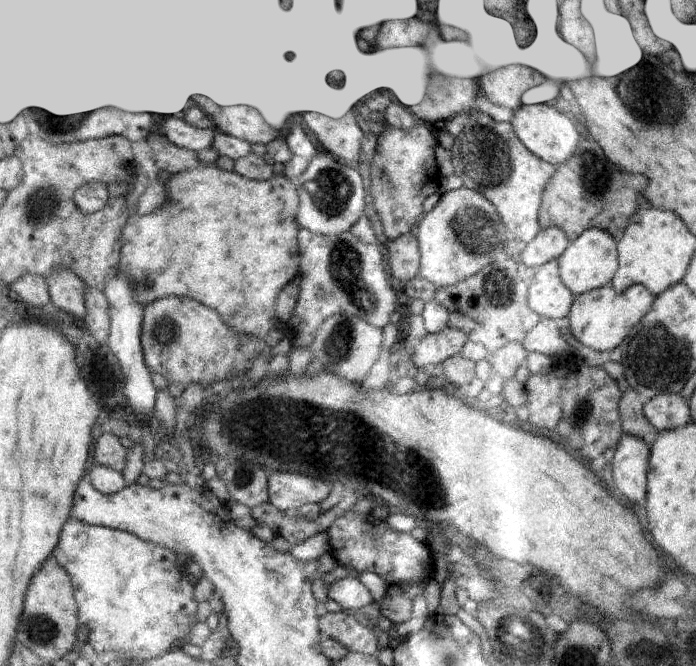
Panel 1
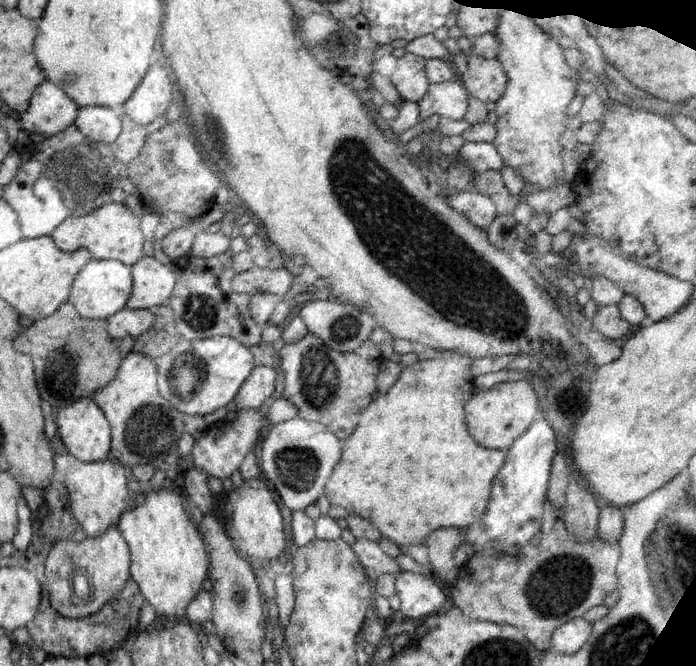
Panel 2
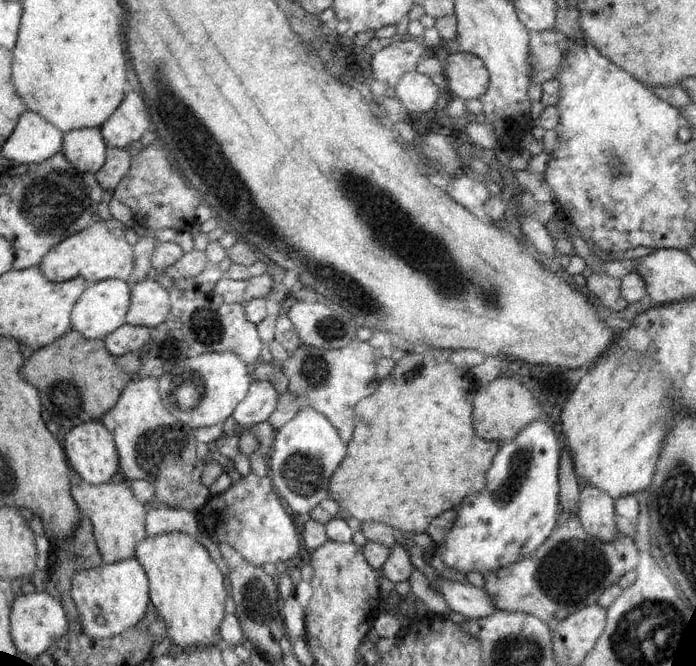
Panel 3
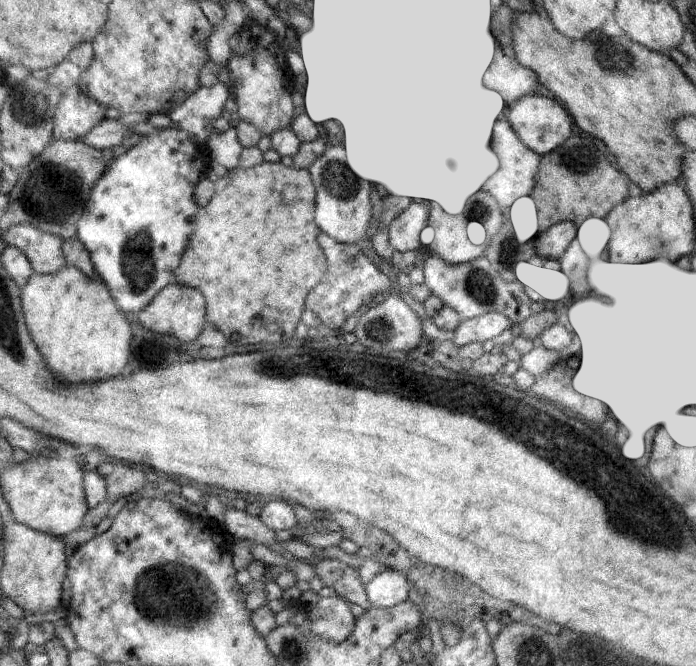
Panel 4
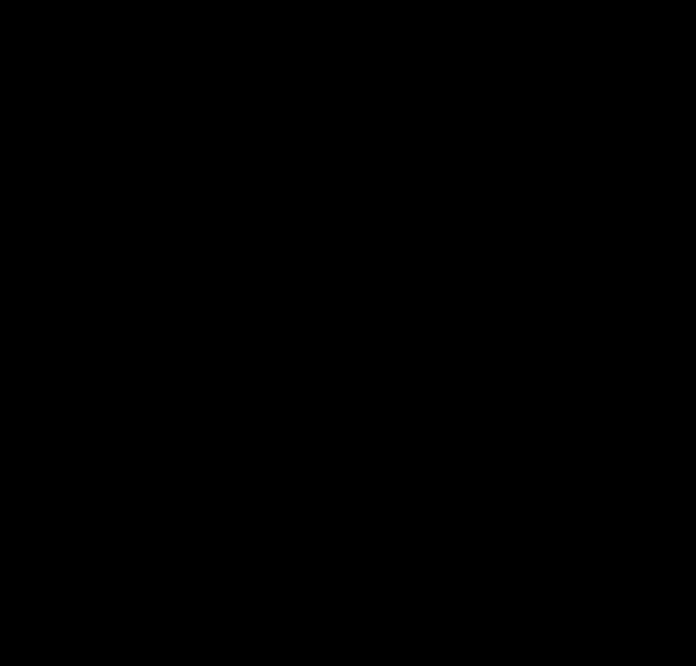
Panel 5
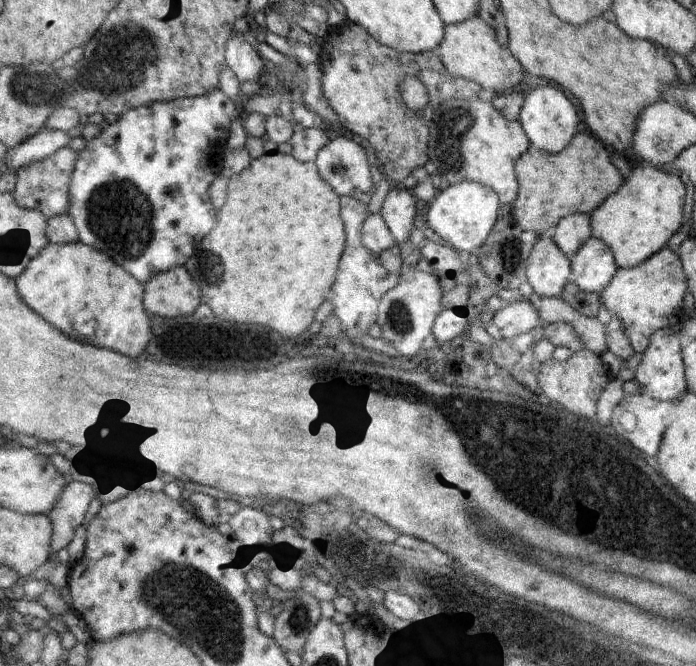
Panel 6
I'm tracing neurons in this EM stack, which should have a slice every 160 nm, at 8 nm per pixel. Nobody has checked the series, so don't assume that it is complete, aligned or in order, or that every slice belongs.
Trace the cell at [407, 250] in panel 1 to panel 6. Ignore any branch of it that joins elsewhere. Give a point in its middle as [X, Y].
[399, 212]

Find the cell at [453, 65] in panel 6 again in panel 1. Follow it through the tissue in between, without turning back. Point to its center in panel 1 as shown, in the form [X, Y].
[511, 79]

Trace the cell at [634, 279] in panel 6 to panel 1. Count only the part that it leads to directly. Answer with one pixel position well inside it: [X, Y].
[602, 319]

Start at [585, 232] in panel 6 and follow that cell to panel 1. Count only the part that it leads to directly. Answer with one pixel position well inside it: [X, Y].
[548, 246]

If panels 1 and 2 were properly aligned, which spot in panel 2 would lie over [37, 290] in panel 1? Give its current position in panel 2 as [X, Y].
[607, 511]

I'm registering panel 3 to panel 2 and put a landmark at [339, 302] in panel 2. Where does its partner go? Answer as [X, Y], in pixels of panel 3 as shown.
[337, 302]

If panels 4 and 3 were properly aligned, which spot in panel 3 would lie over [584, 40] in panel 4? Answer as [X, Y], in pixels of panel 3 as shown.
[18, 514]

